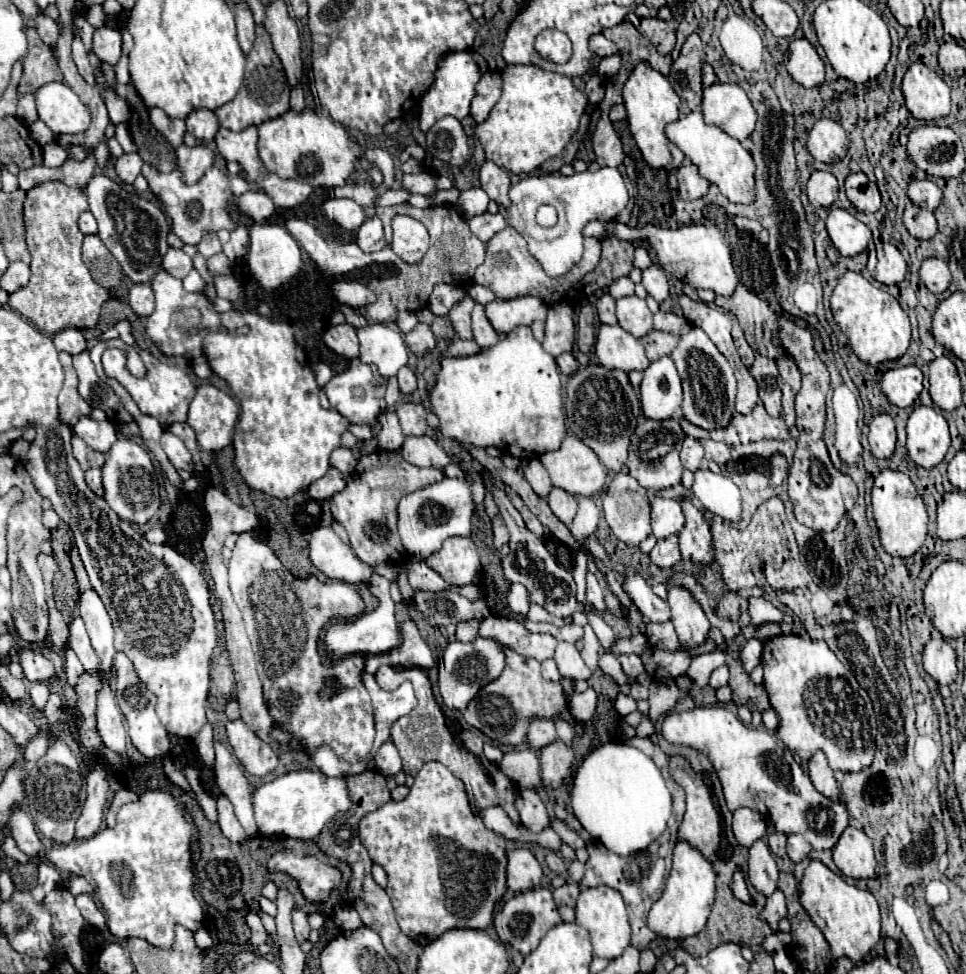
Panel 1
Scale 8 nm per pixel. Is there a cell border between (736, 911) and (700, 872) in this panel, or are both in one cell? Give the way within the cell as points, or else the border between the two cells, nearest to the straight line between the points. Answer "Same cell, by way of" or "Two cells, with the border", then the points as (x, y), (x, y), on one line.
Two cells, with the border (673, 943), (695, 936), (705, 928), (717, 894), (717, 876), (713, 867), (713, 861)

